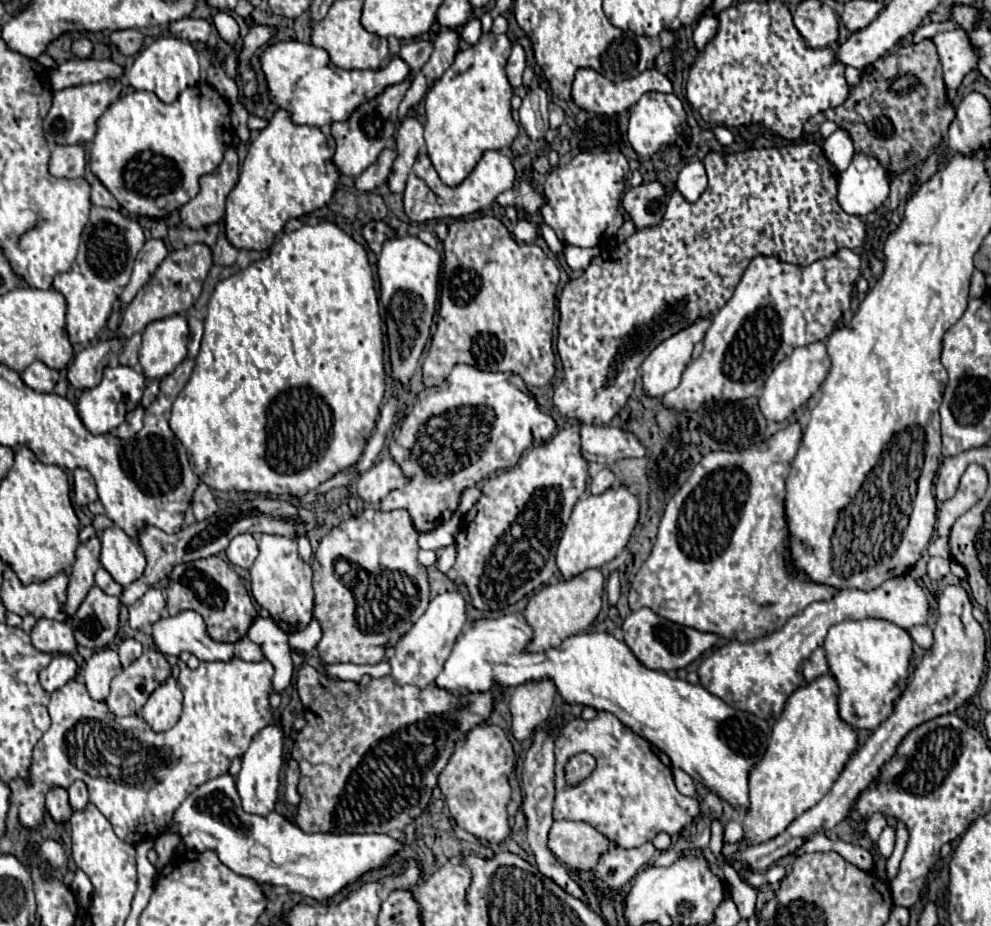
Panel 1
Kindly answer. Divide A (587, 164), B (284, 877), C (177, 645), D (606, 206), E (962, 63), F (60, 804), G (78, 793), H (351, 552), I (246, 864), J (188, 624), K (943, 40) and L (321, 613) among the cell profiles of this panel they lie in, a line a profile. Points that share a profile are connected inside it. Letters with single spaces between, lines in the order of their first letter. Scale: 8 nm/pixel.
A D
B I
C J
E K
F
G
H L

